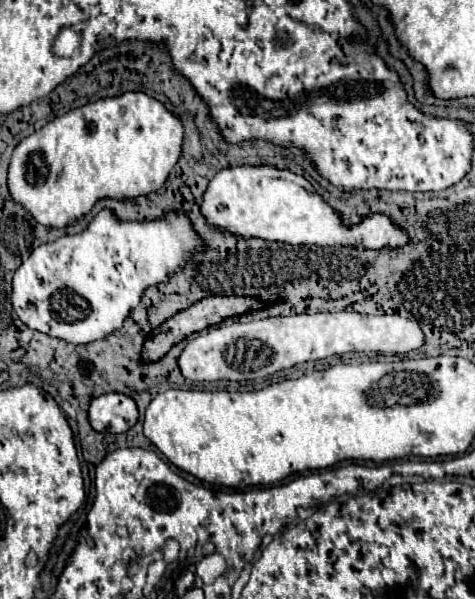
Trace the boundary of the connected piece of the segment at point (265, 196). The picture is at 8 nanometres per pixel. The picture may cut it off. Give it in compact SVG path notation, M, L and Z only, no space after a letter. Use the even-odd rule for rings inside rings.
M240 165L240 167L228 167L222 169L210 183L208 189L202 197L200 205L202 215L206 221L216 227L220 233L232 233L244 239L258 237L266 241L280 241L280 243L292 243L292 245L354 245L354 247L366 247L366 249L380 249L380 247L400 247L406 243L404 231L394 227L386 215L374 213L368 219L364 219L360 225L354 227L344 227L338 219L338 215L332 211L332 207L314 191L314 187L304 179L298 177L290 171L278 171L274 167L250 167L250 165Z

